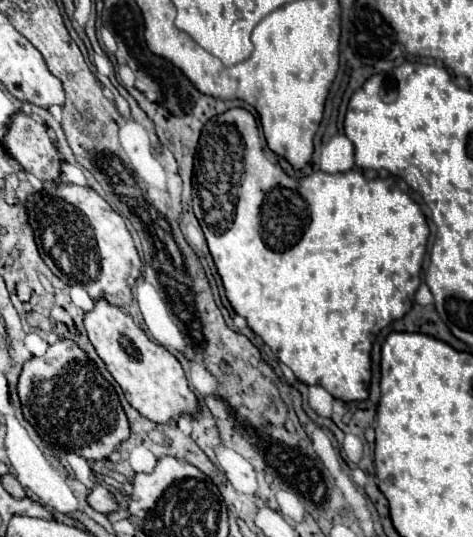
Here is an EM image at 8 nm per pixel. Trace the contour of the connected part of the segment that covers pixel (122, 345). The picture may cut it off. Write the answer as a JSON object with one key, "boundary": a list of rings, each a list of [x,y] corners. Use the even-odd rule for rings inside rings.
{"boundary":[[[99,299],[95,303],[95,309],[85,315],[85,329],[99,357],[107,363],[109,373],[121,385],[127,401],[143,417],[153,423],[169,423],[177,421],[181,415],[199,413],[197,397],[187,385],[181,363],[165,347],[151,341],[145,331],[135,325],[131,315],[123,313],[115,305],[109,305],[105,299]],[[131,349],[135,349],[137,353],[133,353]]]}

